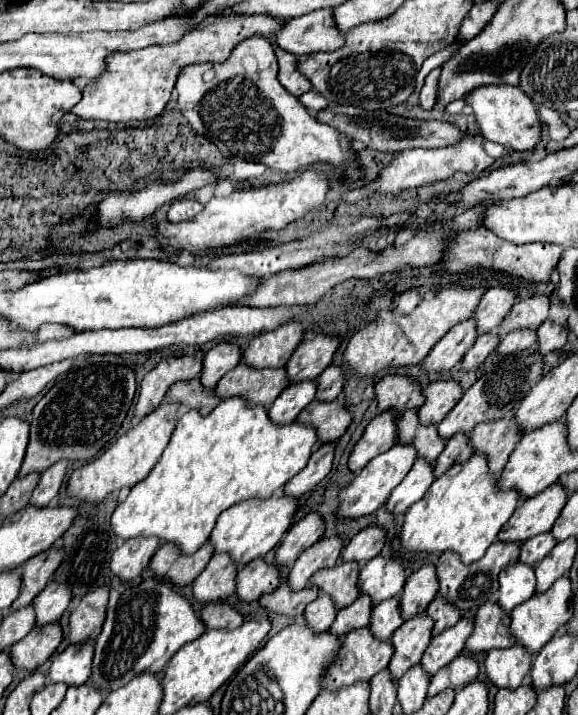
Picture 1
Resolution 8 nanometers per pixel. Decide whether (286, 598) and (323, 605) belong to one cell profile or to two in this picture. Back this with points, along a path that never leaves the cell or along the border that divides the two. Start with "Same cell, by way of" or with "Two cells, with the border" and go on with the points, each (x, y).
Two cells, with the border (302, 618), (306, 606), (308, 606), (310, 602), (313, 602), (319, 596), (320, 593)

